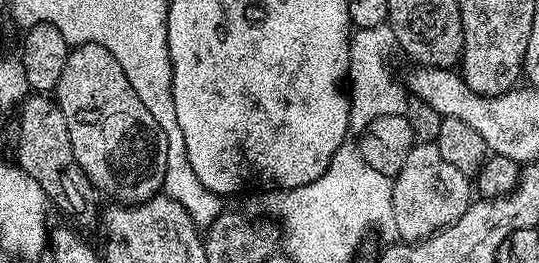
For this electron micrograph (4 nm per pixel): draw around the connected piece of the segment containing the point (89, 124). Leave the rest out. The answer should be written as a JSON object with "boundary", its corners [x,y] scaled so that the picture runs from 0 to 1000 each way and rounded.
{"boundary":[[[137,171],[124,202],[121,270],[113,281],[113,312],[106,312],[98,365],[121,449],[121,479],[128,479],[135,601],[143,601],[143,631],[150,631],[178,734],[193,730],[195,741],[208,745],[208,764],[223,776],[260,776],[297,741],[310,582],[306,510],[299,510],[299,479],[284,464],[284,433],[276,433],[262,373],[254,373],[254,342],[239,327],[239,297],[232,297],[224,236],[217,236],[217,221],[210,221],[210,205],[195,190],[195,175]]]}

